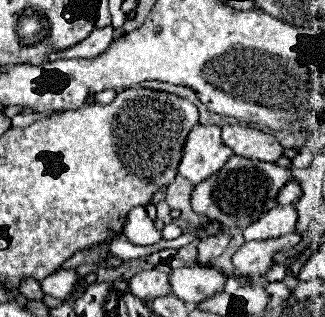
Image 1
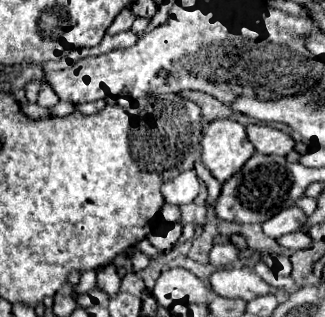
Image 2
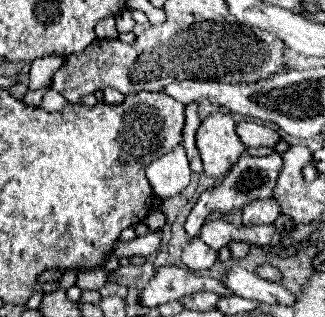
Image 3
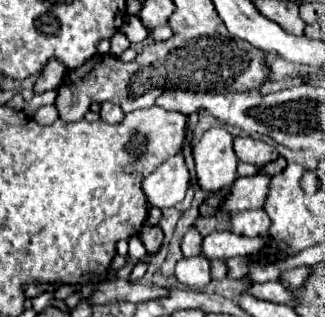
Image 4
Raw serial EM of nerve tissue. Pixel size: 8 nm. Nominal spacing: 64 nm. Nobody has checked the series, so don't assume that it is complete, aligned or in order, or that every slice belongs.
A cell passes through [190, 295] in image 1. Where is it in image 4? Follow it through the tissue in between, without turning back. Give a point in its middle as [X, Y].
[279, 316]

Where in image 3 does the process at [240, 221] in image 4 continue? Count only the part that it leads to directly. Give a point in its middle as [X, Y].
[258, 212]

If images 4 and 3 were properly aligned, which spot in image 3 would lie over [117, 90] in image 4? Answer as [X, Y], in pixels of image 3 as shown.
[119, 76]

